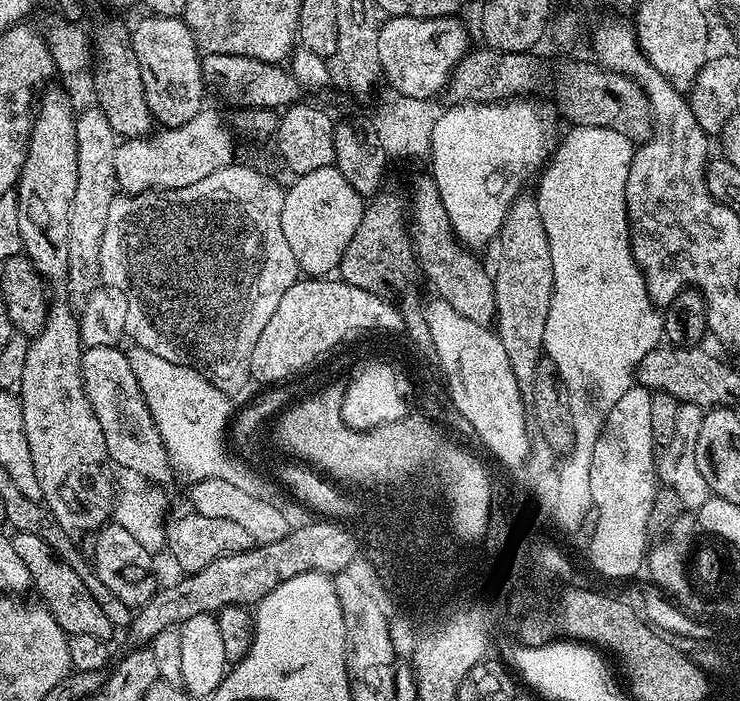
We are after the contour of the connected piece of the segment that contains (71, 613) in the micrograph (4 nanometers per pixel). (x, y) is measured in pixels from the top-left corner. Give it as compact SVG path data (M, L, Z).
M13 531L10 539L18 558L22 558L26 570L30 570L34 592L41 596L39 599L42 601L43 607L47 608L51 616L58 622L58 626L62 626L64 632L67 632L69 636L90 634L93 638L103 640L108 640L111 637L110 634L113 635L114 629L110 618L106 618L102 606L98 606L97 600L90 595L90 590L86 590L83 576L74 574L72 567L60 559L54 549L46 546L46 542L42 542L42 538L37 538L34 534Z

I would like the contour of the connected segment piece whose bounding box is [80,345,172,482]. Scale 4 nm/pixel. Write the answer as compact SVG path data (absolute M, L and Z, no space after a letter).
M117 345L90 347L81 353L80 372L87 390L87 400L102 427L108 456L113 463L140 476L164 482L172 463L165 450L152 410L146 406L141 387L130 367L127 353Z

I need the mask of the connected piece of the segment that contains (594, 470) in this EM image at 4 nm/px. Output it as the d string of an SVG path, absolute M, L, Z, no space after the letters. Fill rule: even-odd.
M634 386L614 402L604 420L604 429L600 432L598 442L594 442L594 454L590 458L590 498L596 516L596 529L588 540L588 560L596 572L620 580L623 576L632 576L646 564L649 551L648 532L650 533L650 506L658 487L656 475L657 453L652 452L654 441L650 426L650 402L652 393L647 388Z

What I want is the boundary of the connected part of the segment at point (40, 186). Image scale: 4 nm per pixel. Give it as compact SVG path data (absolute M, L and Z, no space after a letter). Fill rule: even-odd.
M51 88L39 97L26 162L14 189L23 255L48 282L63 281L68 274L66 253L70 234L70 202L74 202L74 190L78 186L77 113L72 112L72 100L62 89Z

